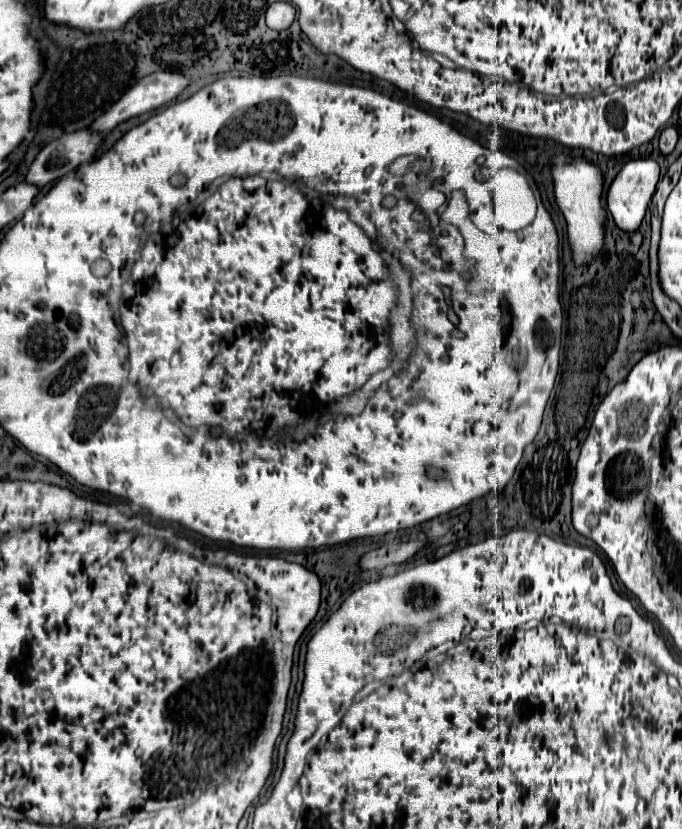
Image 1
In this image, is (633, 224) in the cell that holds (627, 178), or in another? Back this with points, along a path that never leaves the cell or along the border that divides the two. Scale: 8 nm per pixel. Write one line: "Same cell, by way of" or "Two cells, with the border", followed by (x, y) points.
Same cell, by way of (619, 207)

